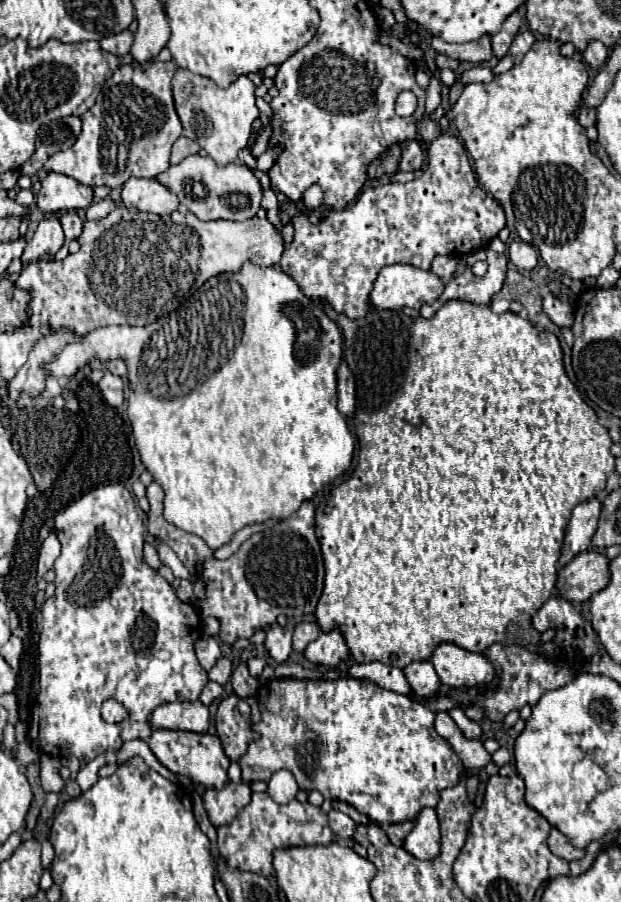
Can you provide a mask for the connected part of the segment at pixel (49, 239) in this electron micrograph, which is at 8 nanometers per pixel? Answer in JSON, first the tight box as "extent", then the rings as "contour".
{"extent":[23,216,63,264],"contour":[[[55,216],[45,218],[39,222],[35,234],[31,240],[27,240],[27,246],[23,250],[23,264],[29,264],[31,260],[37,260],[45,254],[55,254],[63,246],[63,230],[59,226],[59,220]]]}

